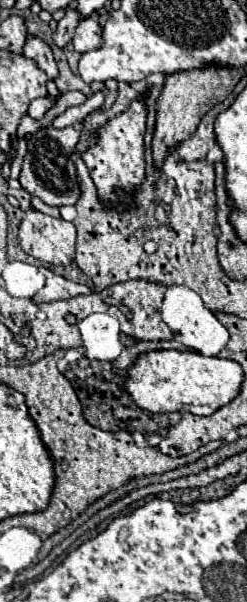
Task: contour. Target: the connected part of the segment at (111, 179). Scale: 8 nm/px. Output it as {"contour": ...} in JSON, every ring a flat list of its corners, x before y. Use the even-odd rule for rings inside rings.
{"contour":[[139,100,131,102,129,110,115,116,113,120,109,120,99,130,97,142,81,154,95,186,99,186,99,194,103,194,103,198,115,198,115,182,119,182,119,186,127,186,127,190,135,190,145,180,145,158,143,158,145,118,147,118,147,108,143,106,143,102,139,102]]}

